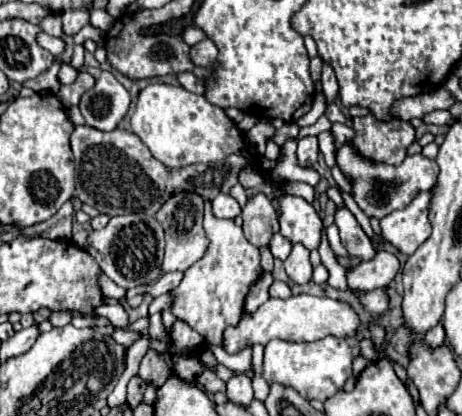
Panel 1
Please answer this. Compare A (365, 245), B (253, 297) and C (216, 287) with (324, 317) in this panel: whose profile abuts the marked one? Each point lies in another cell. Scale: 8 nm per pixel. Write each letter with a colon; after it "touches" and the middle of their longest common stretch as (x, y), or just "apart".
A: apart
B: touches (258, 307)
C: touches (227, 326)

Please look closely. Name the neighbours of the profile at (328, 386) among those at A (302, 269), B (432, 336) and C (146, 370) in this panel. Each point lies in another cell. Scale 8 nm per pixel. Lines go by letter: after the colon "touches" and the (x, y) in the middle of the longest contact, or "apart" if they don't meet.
A: apart
B: apart
C: apart

